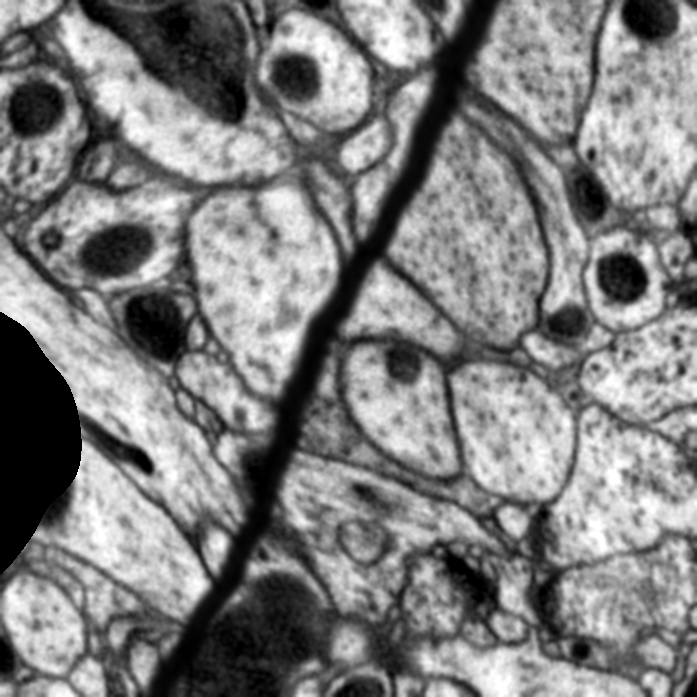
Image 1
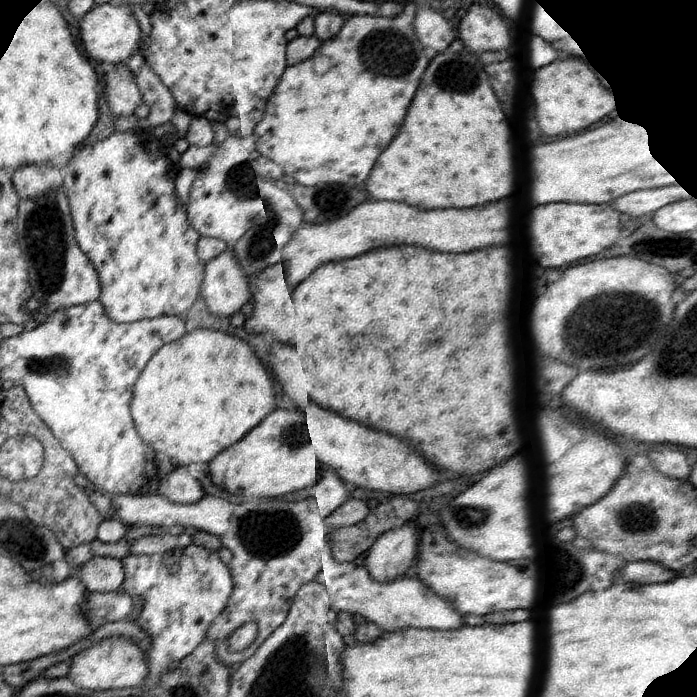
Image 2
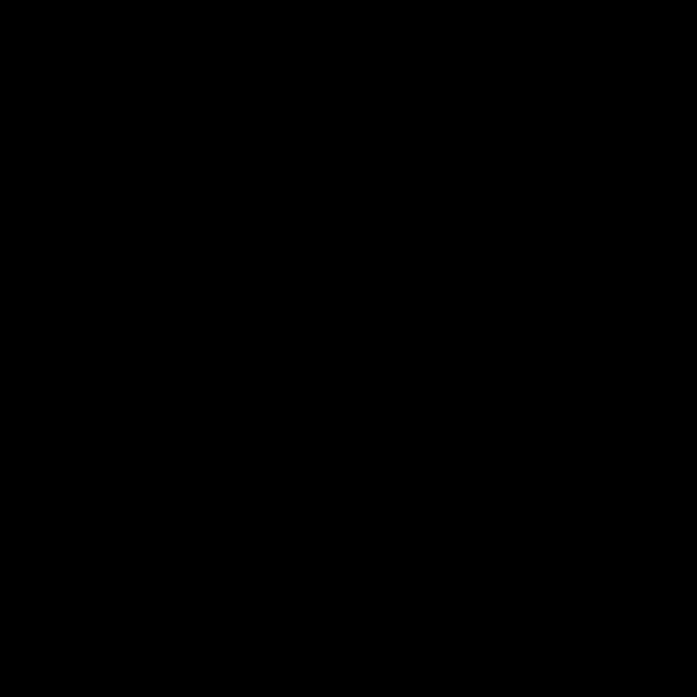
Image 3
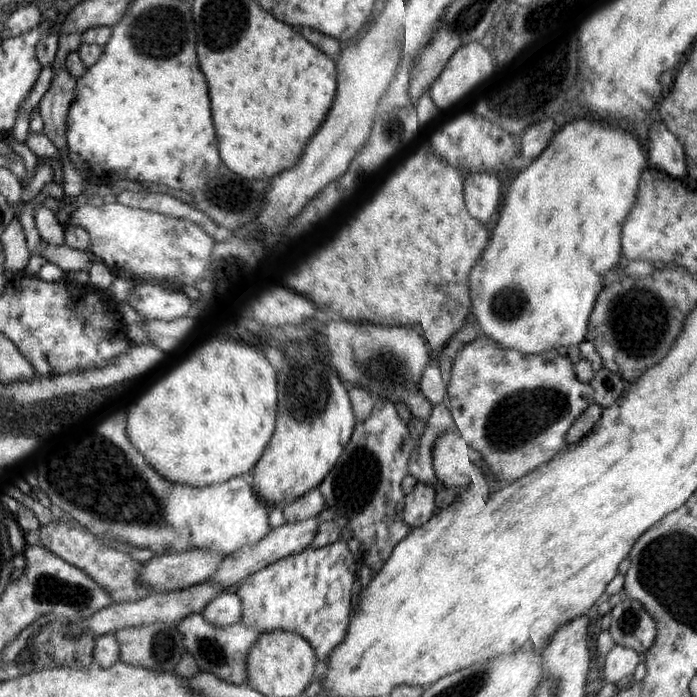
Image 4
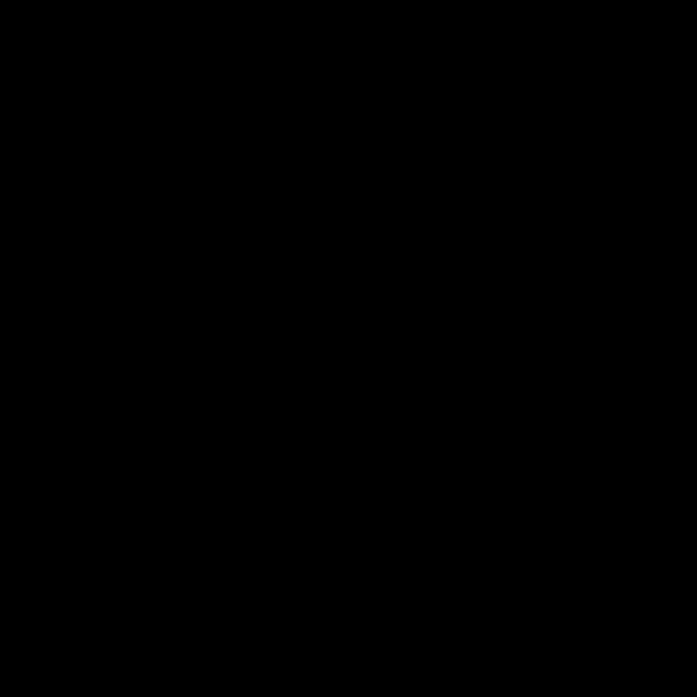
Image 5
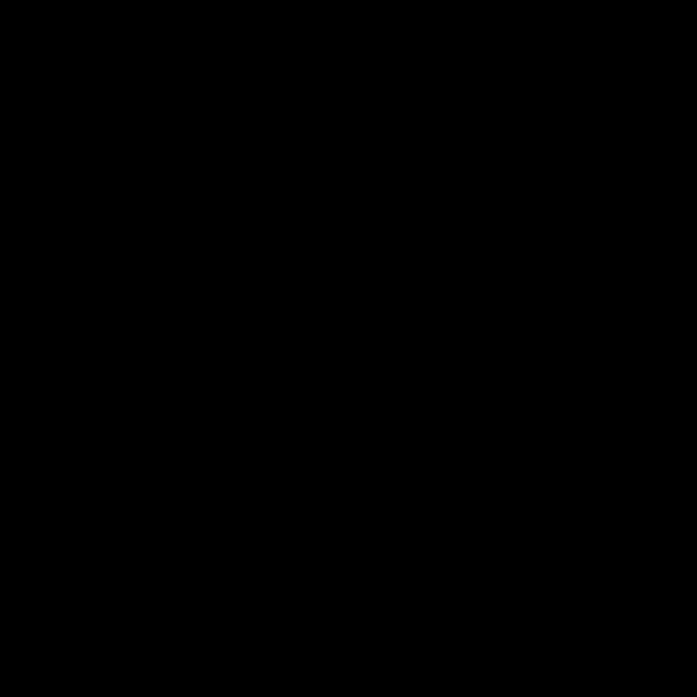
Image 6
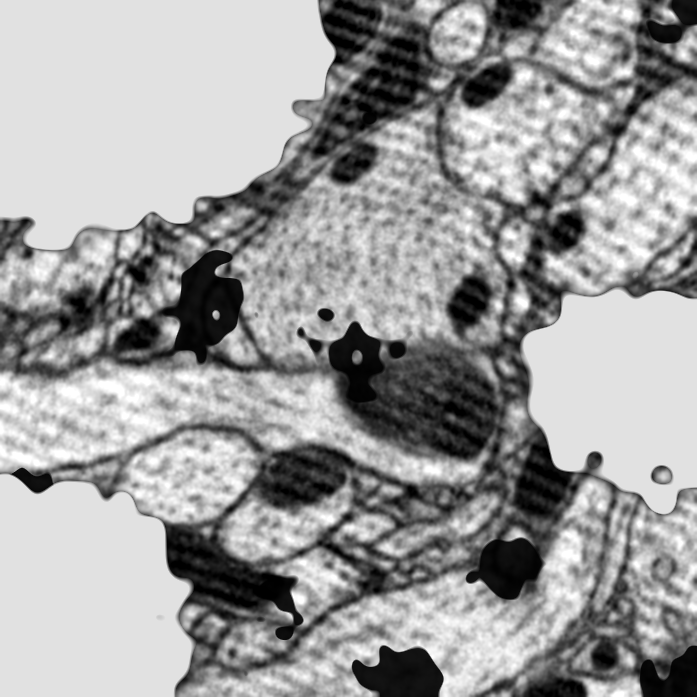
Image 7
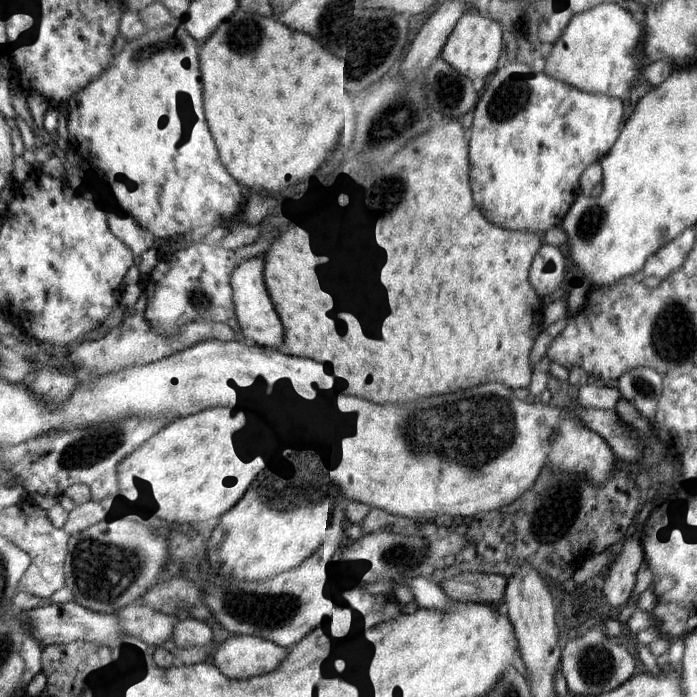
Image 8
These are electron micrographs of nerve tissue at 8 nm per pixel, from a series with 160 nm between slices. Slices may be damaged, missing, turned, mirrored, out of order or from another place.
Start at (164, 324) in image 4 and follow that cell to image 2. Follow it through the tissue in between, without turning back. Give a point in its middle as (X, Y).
(225, 290)

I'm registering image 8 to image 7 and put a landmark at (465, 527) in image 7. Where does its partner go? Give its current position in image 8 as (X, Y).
(463, 543)

